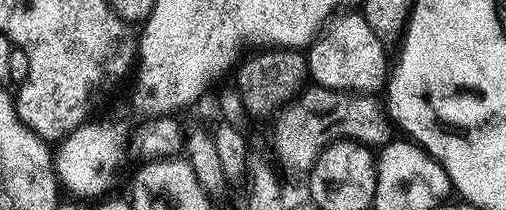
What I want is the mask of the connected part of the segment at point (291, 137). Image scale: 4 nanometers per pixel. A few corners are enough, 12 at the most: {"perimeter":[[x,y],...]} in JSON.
{"perimeter":[[302,89],[276,115],[280,169],[306,175],[338,142],[380,148],[374,95]]}

